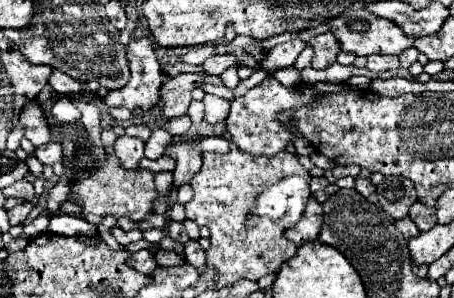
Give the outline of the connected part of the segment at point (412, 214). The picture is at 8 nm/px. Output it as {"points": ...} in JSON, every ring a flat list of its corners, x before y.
{"points":[[415,202,409,210,409,218,417,224,419,230,431,230,435,224,437,224,437,218,435,218,435,208,429,208,421,202]]}

